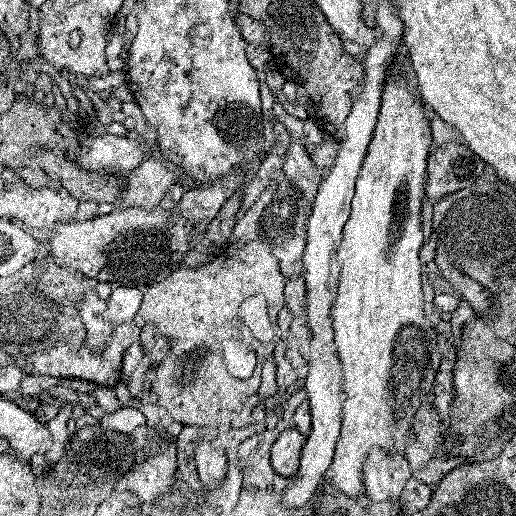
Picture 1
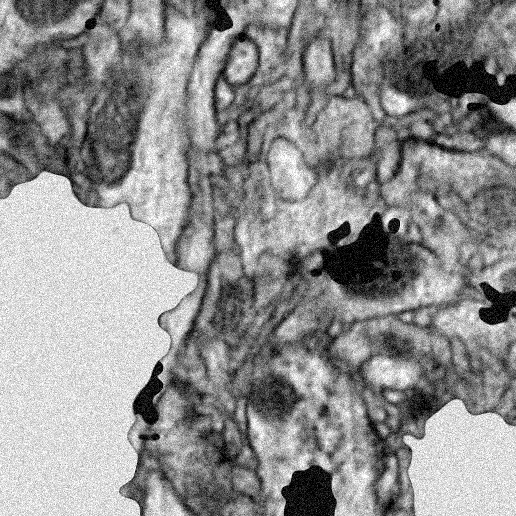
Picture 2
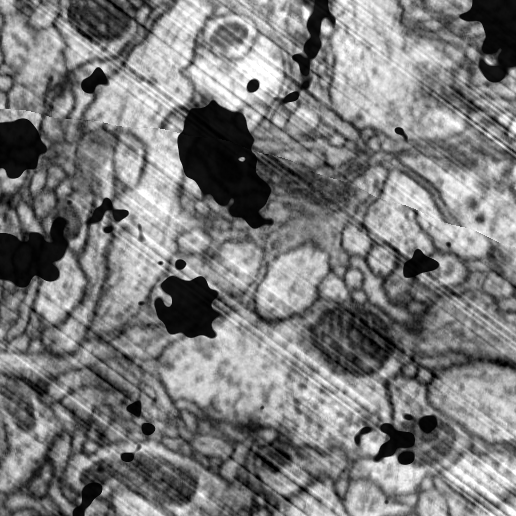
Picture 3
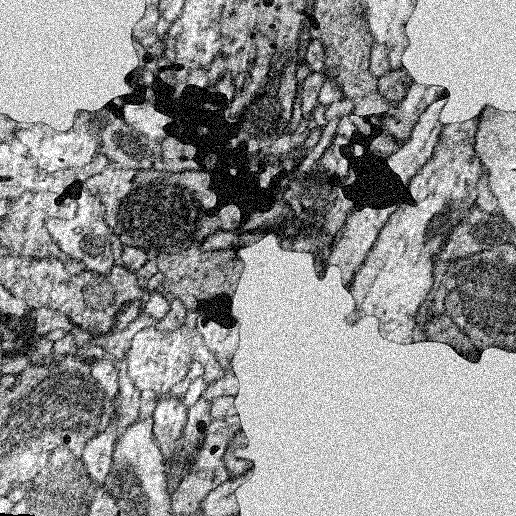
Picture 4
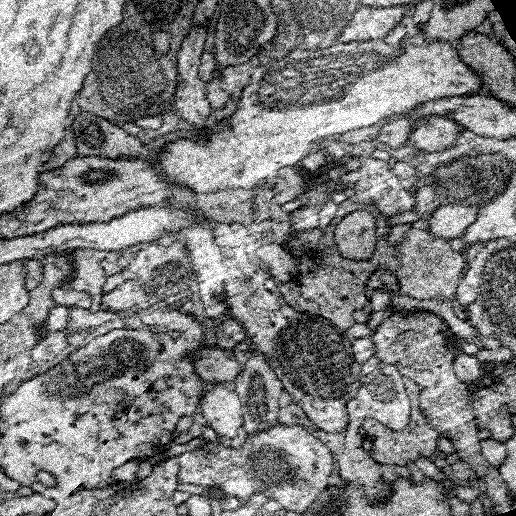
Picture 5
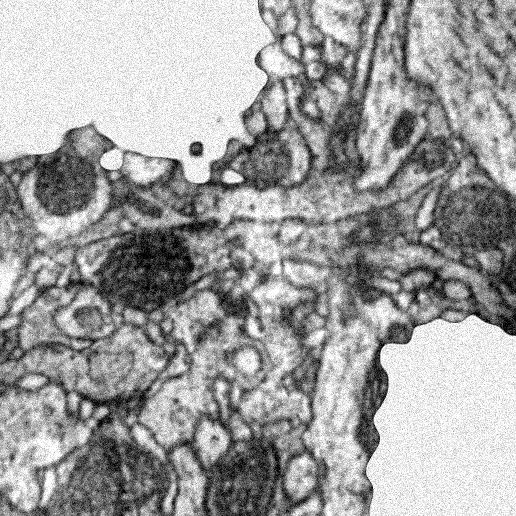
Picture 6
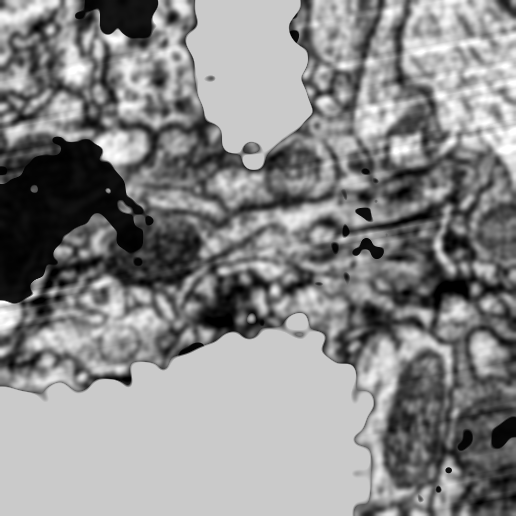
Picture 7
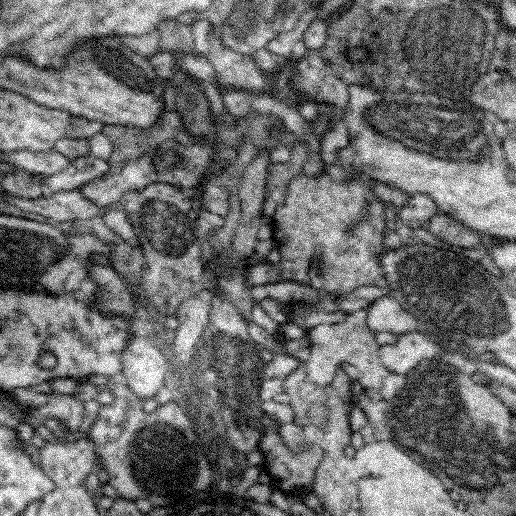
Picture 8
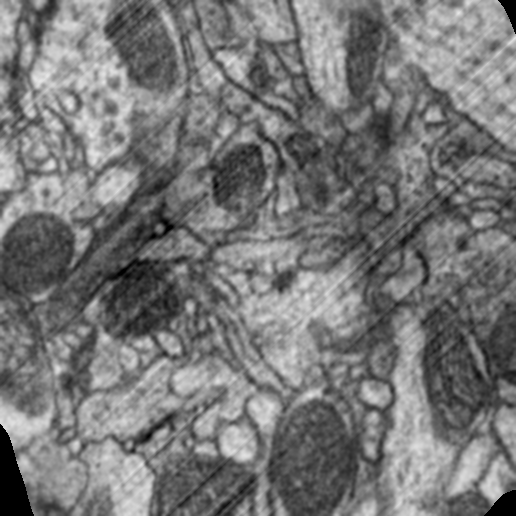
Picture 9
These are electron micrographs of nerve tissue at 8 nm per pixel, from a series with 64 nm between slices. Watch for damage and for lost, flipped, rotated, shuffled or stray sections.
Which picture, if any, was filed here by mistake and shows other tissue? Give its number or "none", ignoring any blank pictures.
3

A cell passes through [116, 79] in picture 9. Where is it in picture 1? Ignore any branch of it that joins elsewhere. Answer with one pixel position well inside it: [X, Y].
[205, 102]

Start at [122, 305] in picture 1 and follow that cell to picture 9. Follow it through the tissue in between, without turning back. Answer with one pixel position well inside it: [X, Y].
[146, 341]

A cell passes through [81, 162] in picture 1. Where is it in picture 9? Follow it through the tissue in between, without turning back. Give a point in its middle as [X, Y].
[116, 187]

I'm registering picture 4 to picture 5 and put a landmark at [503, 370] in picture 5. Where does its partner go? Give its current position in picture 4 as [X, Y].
[23, 345]

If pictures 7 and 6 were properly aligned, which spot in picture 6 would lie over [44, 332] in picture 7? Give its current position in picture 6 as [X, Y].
[34, 352]

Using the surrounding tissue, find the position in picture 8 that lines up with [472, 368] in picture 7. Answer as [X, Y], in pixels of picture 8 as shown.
[374, 65]

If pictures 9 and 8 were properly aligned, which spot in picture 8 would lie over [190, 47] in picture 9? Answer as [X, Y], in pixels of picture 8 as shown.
[26, 210]

